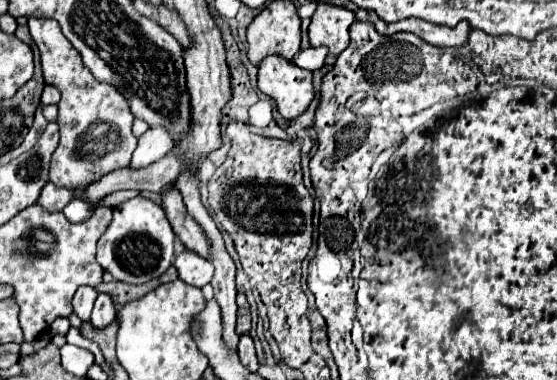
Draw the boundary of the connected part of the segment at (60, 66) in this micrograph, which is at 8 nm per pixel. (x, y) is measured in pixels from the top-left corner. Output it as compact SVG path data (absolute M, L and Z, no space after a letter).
M28 19L30 35L40 51L44 81L58 87L62 99L58 103L60 145L52 153L48 179L58 187L86 187L102 175L128 167L132 151L136 149L136 137L132 135L132 113L128 101L112 85L96 81L88 67L80 61L80 53L68 45L60 25L52 19Z

